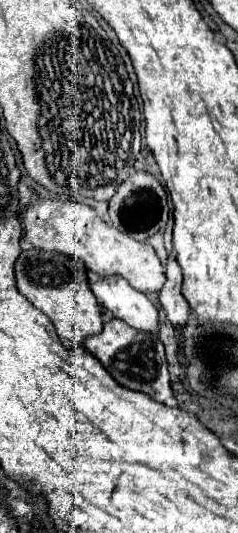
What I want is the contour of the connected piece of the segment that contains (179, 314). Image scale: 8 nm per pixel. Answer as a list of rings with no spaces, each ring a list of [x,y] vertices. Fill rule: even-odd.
[[[169,259],[165,273],[167,273],[167,281],[163,285],[163,291],[159,291],[159,303],[161,303],[161,309],[165,311],[167,321],[173,325],[173,329],[181,331],[189,319],[189,311],[187,311],[187,301],[181,295],[183,275],[175,259]]]

